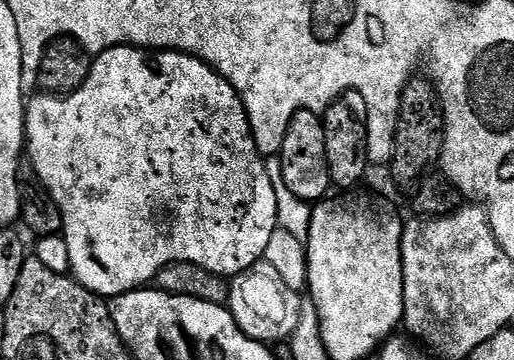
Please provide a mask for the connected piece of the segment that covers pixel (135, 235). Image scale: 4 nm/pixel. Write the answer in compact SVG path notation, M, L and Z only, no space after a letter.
M119 45L116 49L106 49L92 60L91 73L79 89L66 95L38 96L32 101L30 98L25 105L25 153L63 216L61 236L67 240L69 247L70 276L80 281L89 292L104 299L134 293L154 282L155 276L166 265L178 261L197 263L197 267L205 267L205 271L216 275L224 273L224 278L230 279L264 260L263 252L265 247L269 247L269 235L273 235L279 224L277 195L273 191L273 183L269 183L267 166L255 146L251 124L237 91L200 57L174 51L144 52L133 45Z

